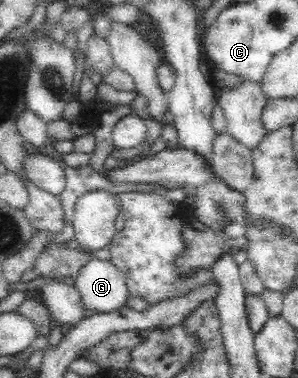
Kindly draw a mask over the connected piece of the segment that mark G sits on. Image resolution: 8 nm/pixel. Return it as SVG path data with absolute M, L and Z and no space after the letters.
M91 258L81 267L74 284L92 313L115 311L128 299L125 274L111 260Z

